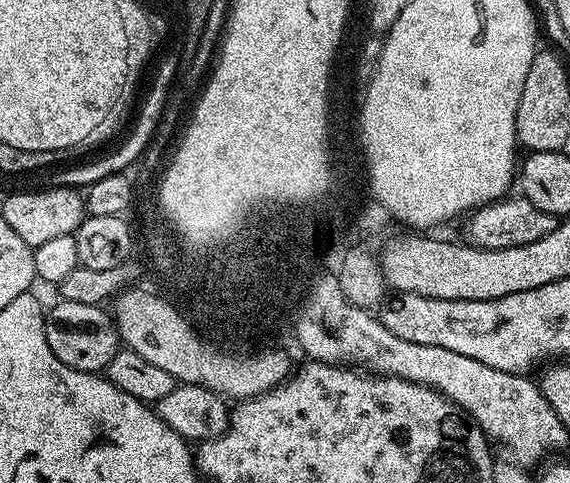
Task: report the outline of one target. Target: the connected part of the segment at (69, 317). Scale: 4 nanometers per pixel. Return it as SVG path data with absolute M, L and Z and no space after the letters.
M57 300L50 310L48 307L43 325L47 344L51 344L51 352L55 352L55 356L59 356L63 364L76 370L88 374L104 371L118 352L117 326L113 323L112 313L101 306Z

